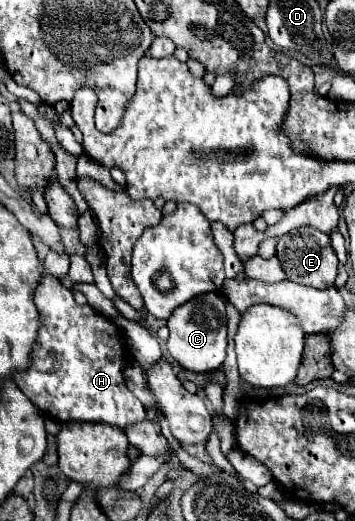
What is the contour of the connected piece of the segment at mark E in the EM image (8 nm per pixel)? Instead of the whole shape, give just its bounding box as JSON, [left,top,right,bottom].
[276,227,338,289]

